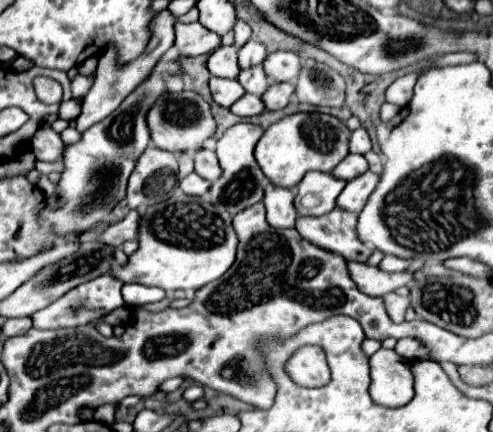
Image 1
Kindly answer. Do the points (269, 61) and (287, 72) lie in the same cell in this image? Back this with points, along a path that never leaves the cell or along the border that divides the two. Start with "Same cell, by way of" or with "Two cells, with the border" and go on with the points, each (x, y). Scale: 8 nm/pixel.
Same cell, by way of (278, 70)

